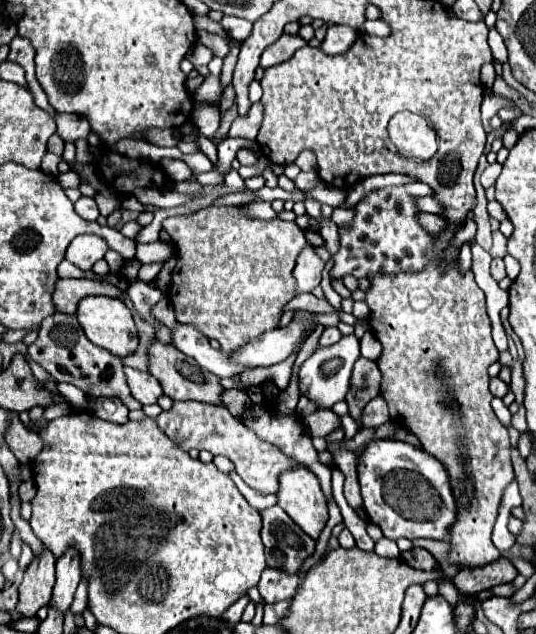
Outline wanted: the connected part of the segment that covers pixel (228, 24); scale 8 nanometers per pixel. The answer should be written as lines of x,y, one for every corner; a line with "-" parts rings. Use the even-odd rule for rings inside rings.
225,16
223,20
221,20
221,26
225,28
225,32
233,38
233,40
239,40
239,42
243,42
249,34
251,34
251,22
247,22
247,20
241,20
241,18
235,18
235,16

